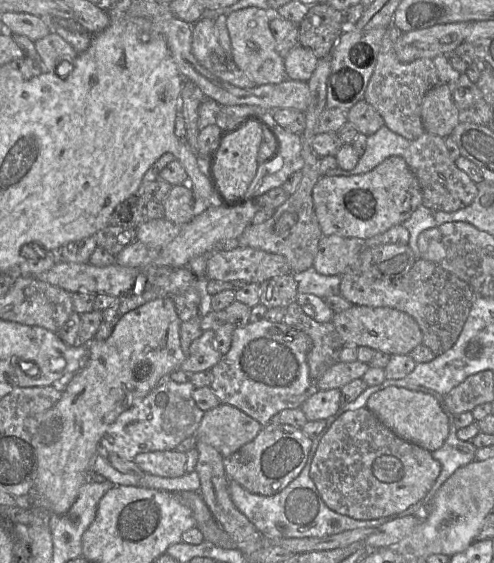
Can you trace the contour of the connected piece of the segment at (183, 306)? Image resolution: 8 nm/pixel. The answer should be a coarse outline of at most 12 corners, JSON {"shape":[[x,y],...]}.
{"shape":[[148,268],[118,297],[115,325],[157,298],[172,299],[181,321],[197,314],[190,268]]}

